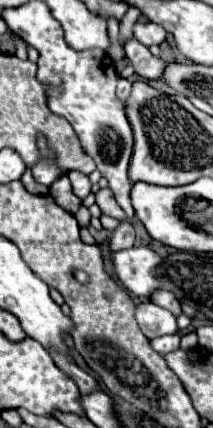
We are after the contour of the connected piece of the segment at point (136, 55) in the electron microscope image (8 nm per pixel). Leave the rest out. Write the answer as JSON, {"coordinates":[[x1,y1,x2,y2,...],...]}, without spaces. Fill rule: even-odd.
{"coordinates":[[138,40,126,42,124,50,126,50,130,64,134,66,136,76,142,76,142,78,160,78,162,76,164,60,152,56,144,44,138,44]]}

